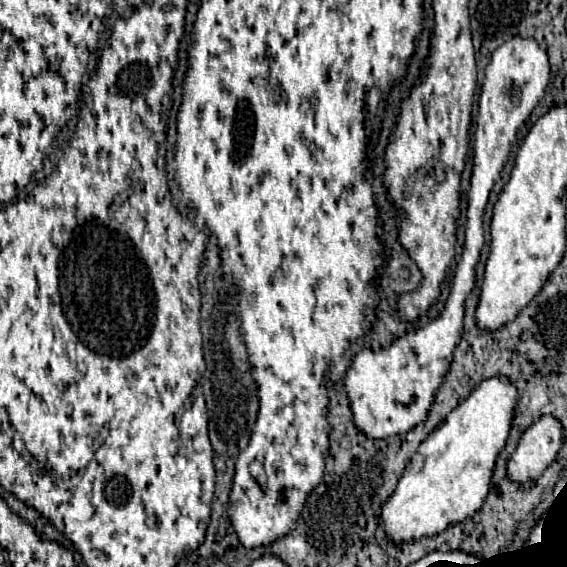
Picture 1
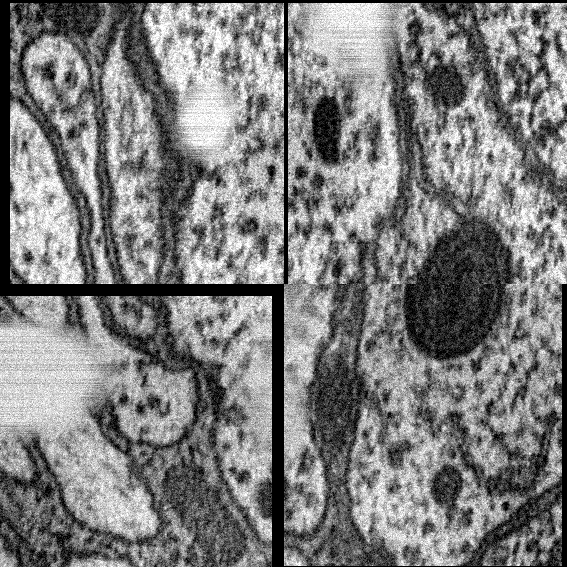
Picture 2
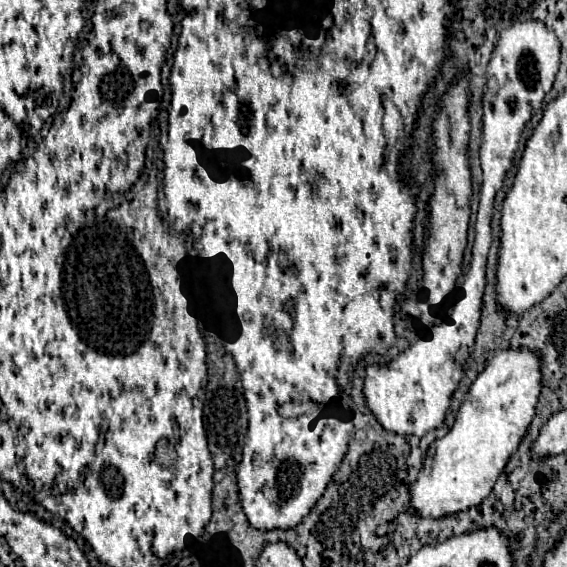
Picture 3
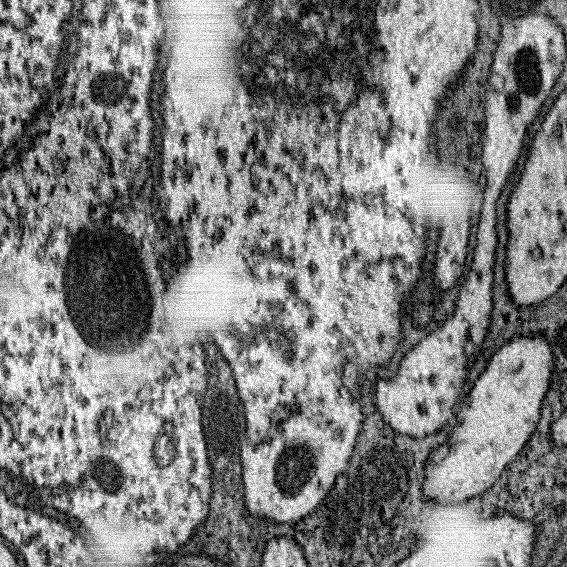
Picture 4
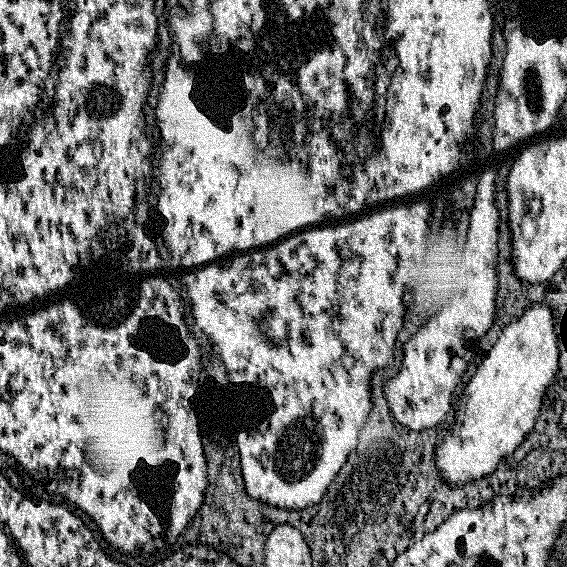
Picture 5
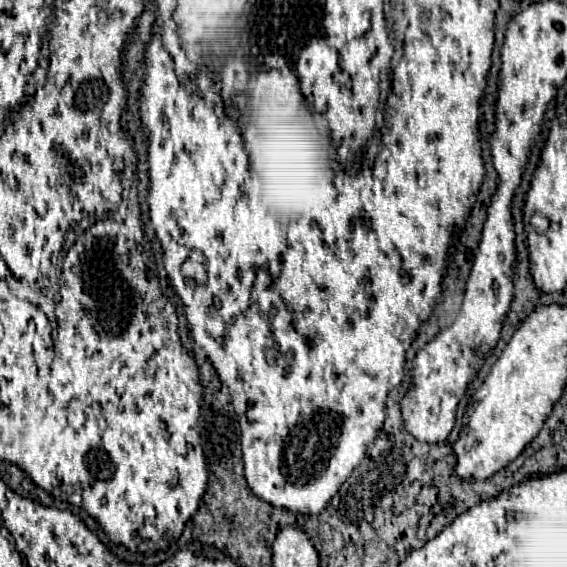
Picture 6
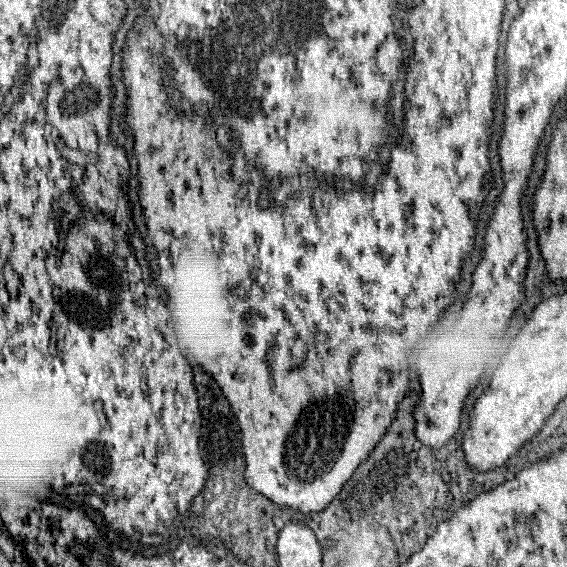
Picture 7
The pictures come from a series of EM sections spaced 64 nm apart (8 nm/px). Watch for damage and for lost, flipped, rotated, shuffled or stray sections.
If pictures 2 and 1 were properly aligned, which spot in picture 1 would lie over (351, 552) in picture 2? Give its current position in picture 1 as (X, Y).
(210, 553)

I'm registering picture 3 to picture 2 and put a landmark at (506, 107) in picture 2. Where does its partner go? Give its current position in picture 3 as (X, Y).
(64, 105)

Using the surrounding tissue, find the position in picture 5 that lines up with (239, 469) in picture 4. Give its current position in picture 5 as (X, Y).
(236, 460)

